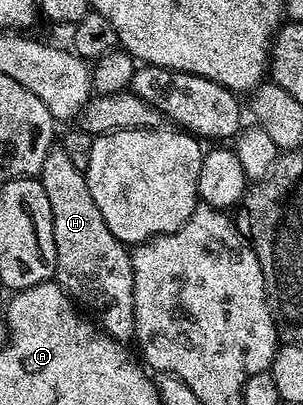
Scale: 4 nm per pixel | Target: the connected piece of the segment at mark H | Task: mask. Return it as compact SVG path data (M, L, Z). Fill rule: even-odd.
M53 146L49 150L49 154L45 158L45 166L41 166L37 178L45 186L45 194L49 197L49 210L53 210L53 242L55 243L54 279L59 287L75 301L76 305L84 313L90 314L93 317L94 323L102 328L107 335L120 342L130 341L135 335L135 311L133 310L133 266L131 265L131 253L128 245L122 244L113 234L113 230L109 230L105 218L101 218L101 210L97 210L97 202L93 202L93 194L89 194L89 182L85 173L77 170L77 166L73 166L73 161L65 155L65 150L62 146Z

